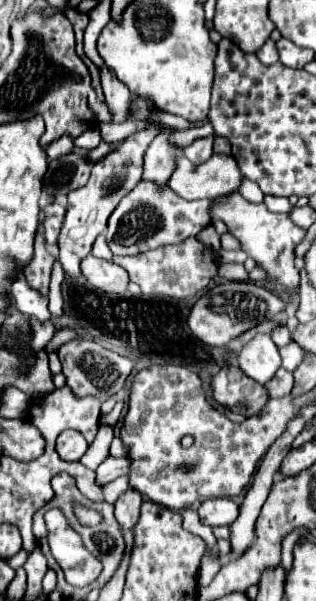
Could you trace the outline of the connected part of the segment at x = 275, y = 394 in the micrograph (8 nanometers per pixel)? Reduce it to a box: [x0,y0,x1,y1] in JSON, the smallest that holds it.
[264,368,294,398]

